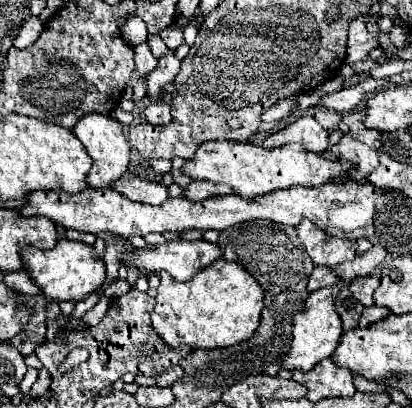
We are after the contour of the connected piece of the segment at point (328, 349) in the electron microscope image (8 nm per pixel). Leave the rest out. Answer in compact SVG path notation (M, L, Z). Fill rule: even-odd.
M337 281L331 287L323 287L319 291L313 291L307 301L303 311L299 311L293 319L293 341L291 341L291 349L287 353L287 357L283 359L283 367L285 369L311 369L313 365L317 365L321 359L327 359L333 355L335 347L339 345L343 327L341 327L341 317L335 309L335 299L339 295L339 291L347 287L345 281Z

